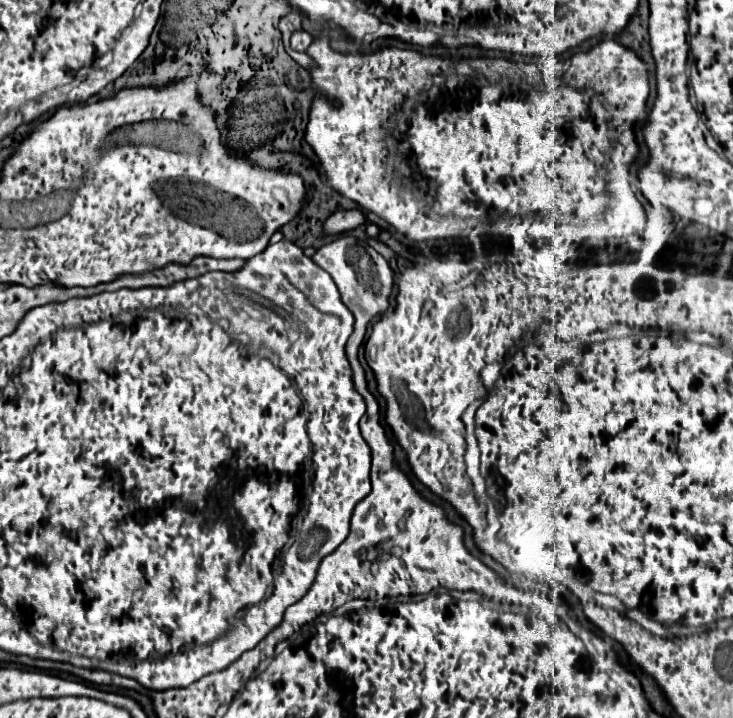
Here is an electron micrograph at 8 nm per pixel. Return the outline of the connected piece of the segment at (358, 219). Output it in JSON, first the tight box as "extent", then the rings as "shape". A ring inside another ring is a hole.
{"extent":[324,210,366,234],"shape":[[[338,210],[336,214],[332,214],[326,224],[324,224],[324,230],[328,234],[336,232],[348,232],[348,230],[354,230],[356,226],[366,226],[366,214],[362,210]]]}

